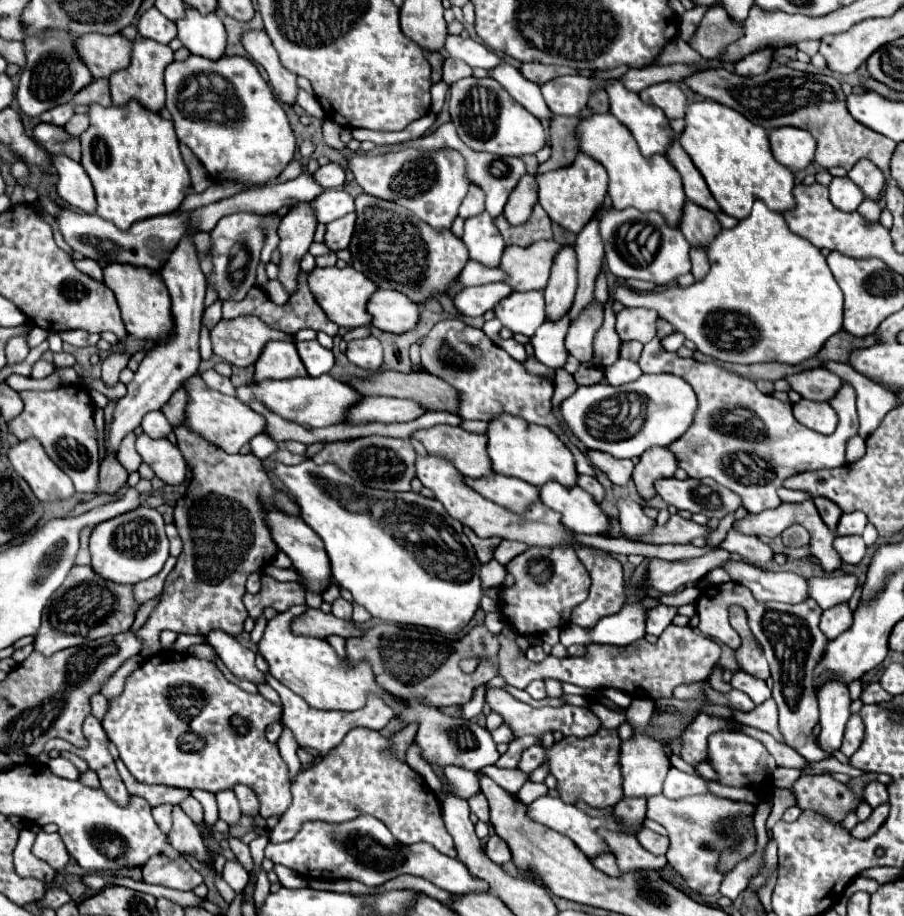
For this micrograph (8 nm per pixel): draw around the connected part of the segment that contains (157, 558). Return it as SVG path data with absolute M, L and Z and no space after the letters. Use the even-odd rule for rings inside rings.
M141 505L125 515L117 515L93 527L89 539L91 567L105 579L115 583L139 583L161 571L169 557L169 539L165 535L165 521L153 507Z

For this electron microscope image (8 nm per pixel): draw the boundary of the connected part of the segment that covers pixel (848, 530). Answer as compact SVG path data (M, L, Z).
M861 511L843 513L837 523L837 535L861 535L867 525L867 517Z

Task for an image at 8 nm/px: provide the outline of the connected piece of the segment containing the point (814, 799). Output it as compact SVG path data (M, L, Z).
M801 775L793 785L793 793L797 807L819 811L833 821L843 821L847 811L859 805L859 799L829 775Z

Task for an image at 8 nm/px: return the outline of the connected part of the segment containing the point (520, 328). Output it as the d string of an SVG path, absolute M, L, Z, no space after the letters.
M543 291L511 293L501 299L501 303L497 303L495 315L503 323L503 327L511 329L513 333L533 337L539 325L545 321Z

